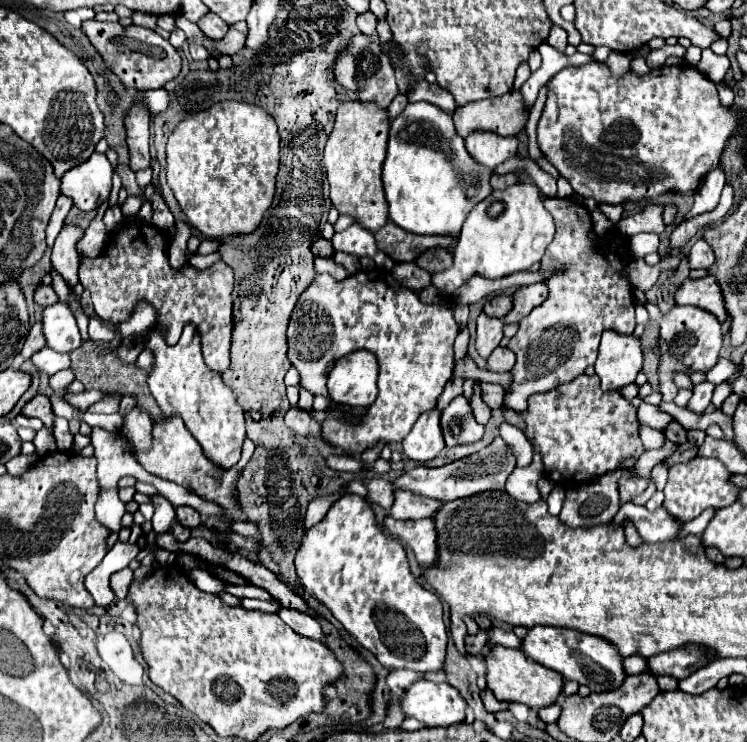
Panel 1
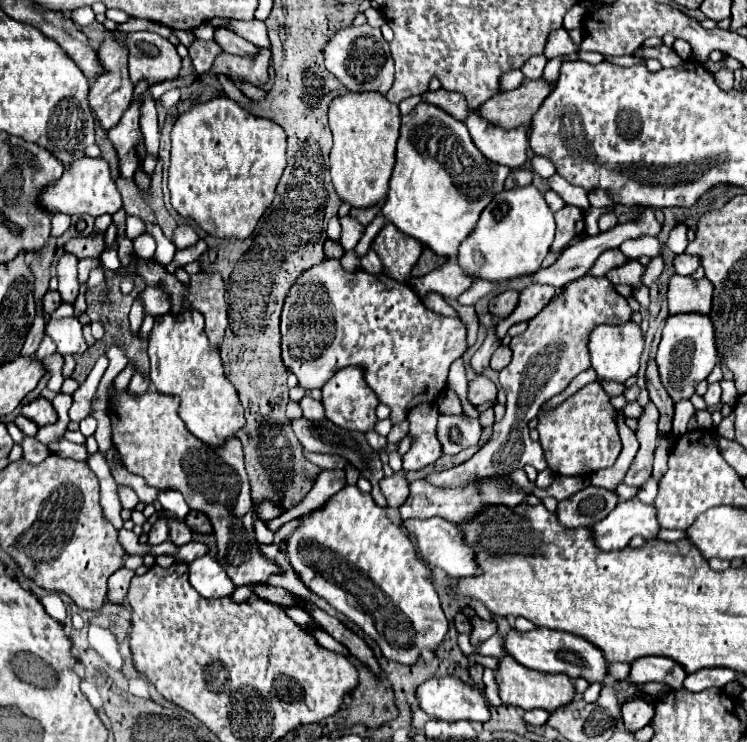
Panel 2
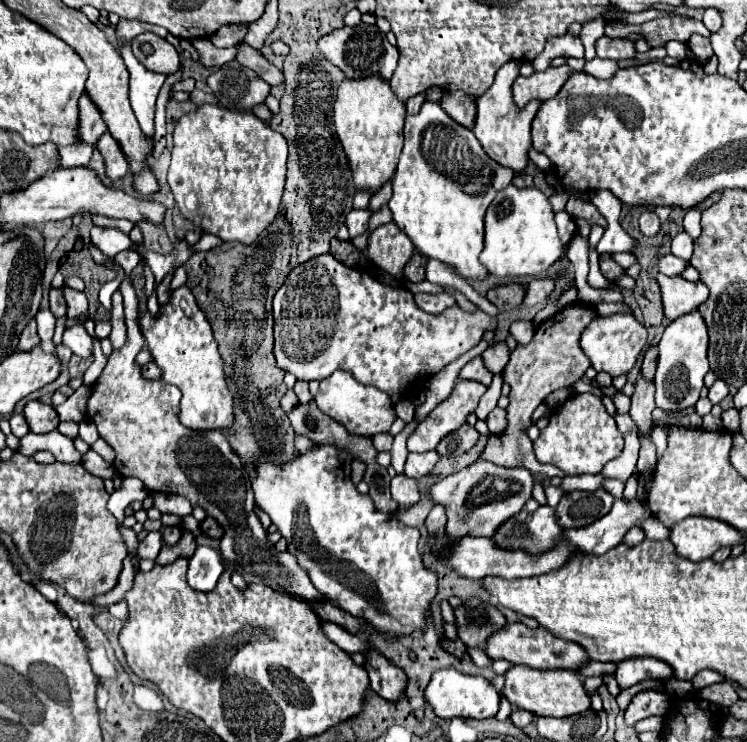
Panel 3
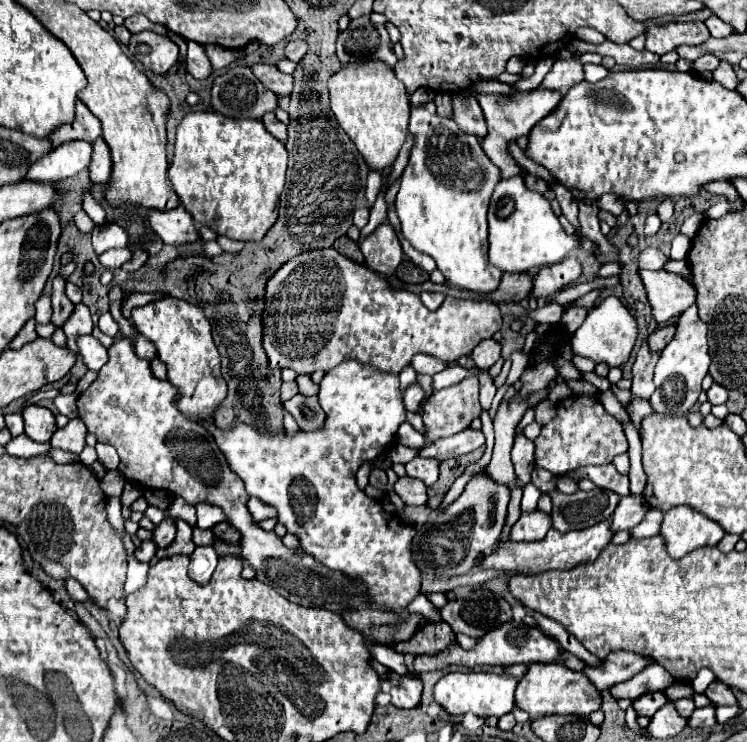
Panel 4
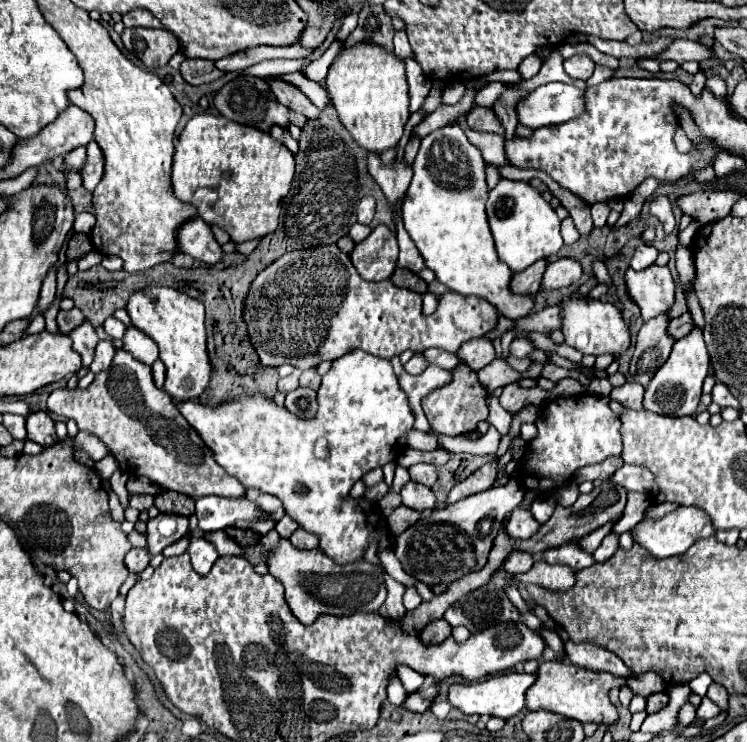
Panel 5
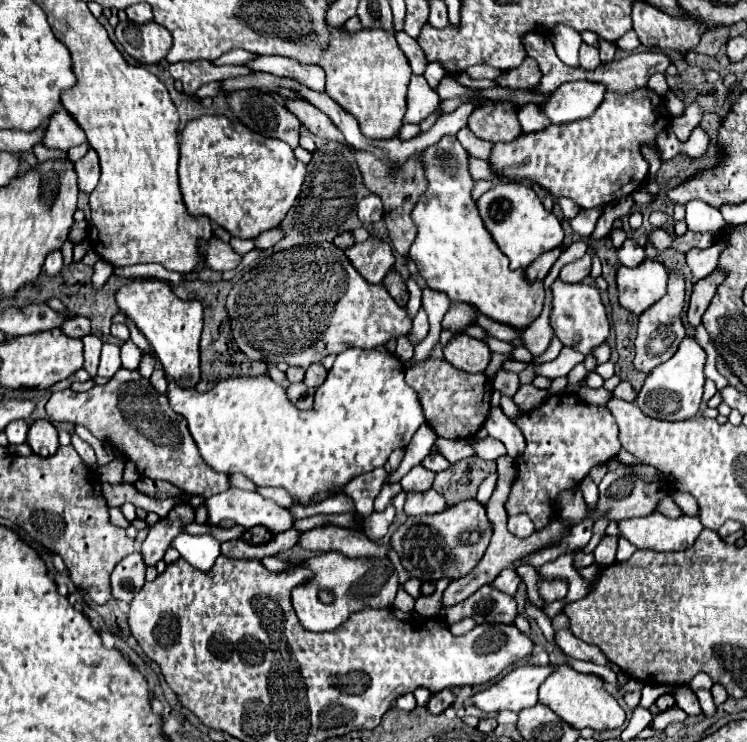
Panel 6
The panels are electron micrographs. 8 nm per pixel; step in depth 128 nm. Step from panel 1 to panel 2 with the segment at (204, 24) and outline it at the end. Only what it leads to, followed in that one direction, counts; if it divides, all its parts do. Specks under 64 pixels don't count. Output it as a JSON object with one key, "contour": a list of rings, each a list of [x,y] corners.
{"contour":[[[216,28],[214,40],[228,54],[236,54],[236,56],[256,56],[258,54],[258,48],[252,42],[244,40],[242,36],[238,36],[238,34],[234,34],[234,32],[226,30],[226,28]]]}

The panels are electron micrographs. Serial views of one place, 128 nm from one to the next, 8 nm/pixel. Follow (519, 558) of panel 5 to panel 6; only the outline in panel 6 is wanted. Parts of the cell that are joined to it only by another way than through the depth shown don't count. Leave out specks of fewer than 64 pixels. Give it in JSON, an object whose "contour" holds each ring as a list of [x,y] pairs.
{"contour":[[[524,564],[524,566],[516,568],[516,572],[518,572],[518,576],[522,578],[522,582],[524,582],[526,588],[528,588],[528,598],[530,598],[538,608],[544,608],[546,602],[544,602],[544,598],[538,594],[538,572],[536,572],[536,568]]]}

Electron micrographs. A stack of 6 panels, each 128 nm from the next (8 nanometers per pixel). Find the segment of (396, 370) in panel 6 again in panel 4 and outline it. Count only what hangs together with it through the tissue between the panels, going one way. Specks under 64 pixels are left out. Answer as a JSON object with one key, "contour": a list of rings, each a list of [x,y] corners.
{"contour":[[[346,360],[326,372],[320,382],[318,398],[322,410],[326,412],[326,422],[322,428],[312,432],[298,430],[295,434],[268,434],[248,424],[236,424],[230,430],[222,430],[210,420],[204,420],[204,426],[212,430],[218,448],[224,452],[232,472],[242,478],[246,492],[278,510],[278,522],[300,538],[300,548],[304,552],[332,570],[340,570],[350,578],[362,580],[368,586],[372,604],[396,612],[398,608],[406,608],[408,602],[420,594],[422,574],[414,566],[410,552],[410,542],[416,536],[416,528],[400,524],[396,514],[392,516],[384,512],[382,504],[368,498],[356,486],[356,472],[362,464],[380,458],[396,444],[396,430],[402,422],[406,422],[400,378],[386,372],[376,372],[372,366],[360,364],[358,360]]]}

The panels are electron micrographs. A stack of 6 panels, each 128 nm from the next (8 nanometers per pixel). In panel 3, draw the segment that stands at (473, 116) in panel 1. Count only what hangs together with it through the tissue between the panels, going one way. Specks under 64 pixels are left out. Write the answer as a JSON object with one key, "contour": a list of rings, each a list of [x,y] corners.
{"contour":[[[564,64],[558,68],[546,68],[544,72],[534,72],[528,78],[518,76],[512,84],[514,102],[520,108],[524,108],[530,100],[542,100],[544,102],[544,100],[556,96],[572,72],[574,70],[568,64]]]}

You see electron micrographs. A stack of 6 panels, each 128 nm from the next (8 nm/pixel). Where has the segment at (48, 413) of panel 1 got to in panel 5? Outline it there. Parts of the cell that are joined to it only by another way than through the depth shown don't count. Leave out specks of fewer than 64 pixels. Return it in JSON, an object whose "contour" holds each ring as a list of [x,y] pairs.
{"contour":[[[46,412],[28,414],[26,430],[28,430],[28,440],[32,440],[40,446],[52,446],[58,442],[56,432],[54,432],[54,420]]]}

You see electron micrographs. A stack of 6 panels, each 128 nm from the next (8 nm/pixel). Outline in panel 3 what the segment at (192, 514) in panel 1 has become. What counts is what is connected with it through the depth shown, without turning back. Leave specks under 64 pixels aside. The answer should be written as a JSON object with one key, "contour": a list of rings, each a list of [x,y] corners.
{"contour":[[[208,516],[204,522],[200,522],[200,528],[202,528],[202,532],[204,532],[206,536],[210,536],[210,538],[220,540],[220,538],[224,536],[224,530],[220,528],[220,524],[216,524],[216,520],[212,520],[210,516]]]}

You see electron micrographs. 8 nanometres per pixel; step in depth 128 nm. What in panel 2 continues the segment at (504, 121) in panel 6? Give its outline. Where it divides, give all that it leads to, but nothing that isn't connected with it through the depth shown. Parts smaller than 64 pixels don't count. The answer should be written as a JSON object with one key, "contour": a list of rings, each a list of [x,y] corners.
{"contour":[[[438,90],[438,92],[426,92],[422,94],[422,100],[442,108],[444,112],[448,112],[450,116],[454,116],[456,120],[466,120],[468,114],[470,114],[470,108],[468,108],[468,102],[464,96],[460,96],[458,92],[448,92],[448,90]]]}

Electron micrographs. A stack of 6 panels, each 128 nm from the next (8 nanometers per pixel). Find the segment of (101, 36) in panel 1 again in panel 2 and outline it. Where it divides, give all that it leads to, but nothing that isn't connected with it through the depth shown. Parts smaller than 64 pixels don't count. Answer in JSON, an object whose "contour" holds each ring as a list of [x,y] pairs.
{"contour":[[[134,32],[124,42],[130,48],[128,70],[130,78],[136,84],[142,78],[150,82],[164,82],[178,76],[182,68],[182,60],[176,52],[176,46],[166,38],[154,32]]]}

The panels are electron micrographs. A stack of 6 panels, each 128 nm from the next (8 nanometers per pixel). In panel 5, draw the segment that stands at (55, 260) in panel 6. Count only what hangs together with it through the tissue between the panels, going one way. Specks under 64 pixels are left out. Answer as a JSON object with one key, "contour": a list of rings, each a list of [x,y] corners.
{"contour":[[[54,264],[50,270],[48,270],[48,276],[46,276],[44,284],[42,284],[38,306],[40,306],[42,310],[46,310],[46,308],[52,304],[54,296],[56,296],[56,264]]]}

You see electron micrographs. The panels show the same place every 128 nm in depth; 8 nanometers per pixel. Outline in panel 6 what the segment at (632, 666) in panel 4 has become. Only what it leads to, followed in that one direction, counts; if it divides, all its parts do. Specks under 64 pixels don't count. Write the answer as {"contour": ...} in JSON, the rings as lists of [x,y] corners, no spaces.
{"contour":[[[556,630],[554,642],[570,658],[586,660],[586,662],[594,662],[594,664],[604,664],[604,666],[608,664],[608,658],[596,646],[578,640],[570,630]]]}

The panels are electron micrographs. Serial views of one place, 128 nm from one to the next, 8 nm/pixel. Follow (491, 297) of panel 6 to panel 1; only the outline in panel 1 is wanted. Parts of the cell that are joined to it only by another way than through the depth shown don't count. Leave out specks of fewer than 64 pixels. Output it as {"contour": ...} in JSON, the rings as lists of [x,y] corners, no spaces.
{"contour":[[[428,102],[408,104],[390,126],[388,156],[382,174],[390,206],[388,218],[412,234],[458,238],[470,210],[492,192],[490,178],[514,172],[516,168],[530,170],[530,176],[534,174],[538,178],[540,188],[540,168],[534,160],[514,156],[496,168],[480,168],[480,164],[468,156],[464,138],[456,132],[450,114]]]}

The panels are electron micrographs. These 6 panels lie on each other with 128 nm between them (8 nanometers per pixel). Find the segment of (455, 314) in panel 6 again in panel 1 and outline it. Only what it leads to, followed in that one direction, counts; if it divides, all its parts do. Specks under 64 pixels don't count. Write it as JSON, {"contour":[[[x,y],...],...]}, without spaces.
{"contour":[[[356,272],[344,280],[336,280],[330,274],[318,274],[310,282],[310,286],[300,294],[296,308],[288,320],[288,360],[300,374],[300,386],[312,394],[328,396],[326,378],[330,368],[342,356],[354,350],[370,350],[378,358],[380,378],[378,378],[378,398],[368,408],[368,414],[362,416],[362,422],[352,426],[338,416],[338,410],[328,410],[328,418],[322,422],[322,438],[342,450],[344,454],[362,454],[372,448],[376,442],[400,442],[410,432],[418,416],[426,410],[436,408],[436,402],[452,378],[454,370],[454,340],[458,334],[458,324],[452,316],[450,304],[424,304],[418,294],[398,282],[394,282],[388,274],[376,276],[374,272]]]}

